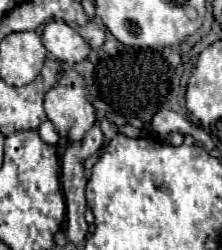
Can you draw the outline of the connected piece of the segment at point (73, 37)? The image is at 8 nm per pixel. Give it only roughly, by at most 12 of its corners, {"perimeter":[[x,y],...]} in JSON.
{"perimeter":[[49,21],[41,39],[55,59],[81,63],[91,47],[63,21]]}

